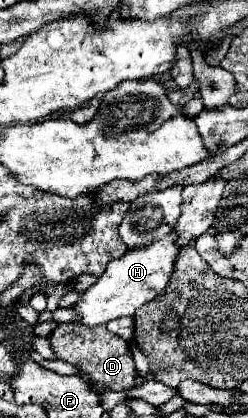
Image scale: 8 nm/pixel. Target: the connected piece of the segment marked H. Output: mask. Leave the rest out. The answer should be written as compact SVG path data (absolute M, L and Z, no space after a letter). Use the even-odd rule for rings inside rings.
M175 233L165 235L159 241L153 241L153 245L145 249L131 249L127 251L121 259L115 259L107 265L105 273L97 279L95 285L91 285L85 293L81 293L79 301L71 305L71 309L77 313L77 319L73 323L83 325L83 327L97 327L97 325L107 325L109 321L115 321L123 315L133 317L133 313L157 297L161 289L165 289L171 271L173 271L173 261L177 257L177 247L175 247Z

